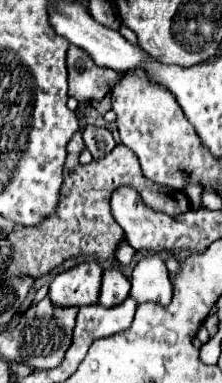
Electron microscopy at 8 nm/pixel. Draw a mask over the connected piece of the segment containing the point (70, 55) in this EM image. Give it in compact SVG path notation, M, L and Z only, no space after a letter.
M71 45L67 51L67 71L69 95L77 101L93 101L105 97L119 79L117 71L95 65L93 59L75 45Z

